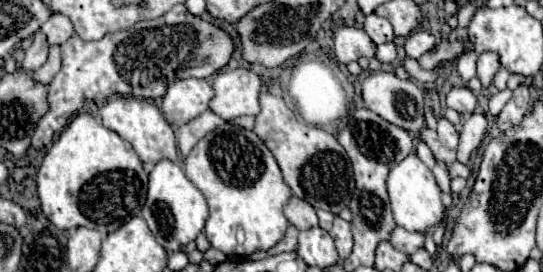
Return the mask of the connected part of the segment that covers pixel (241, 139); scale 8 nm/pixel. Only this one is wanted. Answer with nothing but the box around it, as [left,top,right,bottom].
[184,122,292,256]

